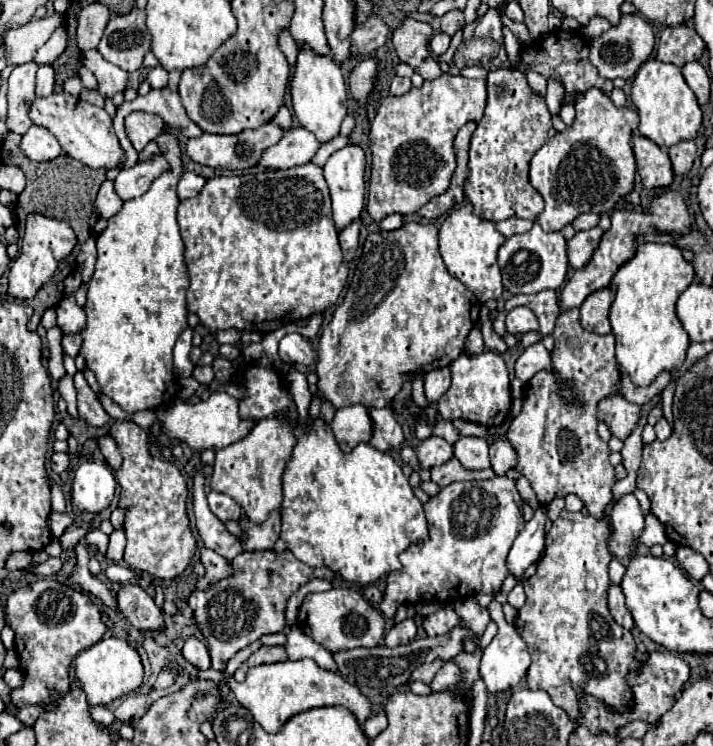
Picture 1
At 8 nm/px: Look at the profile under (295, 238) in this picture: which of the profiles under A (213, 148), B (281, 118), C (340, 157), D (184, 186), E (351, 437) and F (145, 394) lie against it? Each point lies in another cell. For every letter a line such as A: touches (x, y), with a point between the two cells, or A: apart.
A: touches (232, 172)
B: apart
C: touches (330, 200)
D: touches (197, 193)
E: apart
F: touches (183, 256)

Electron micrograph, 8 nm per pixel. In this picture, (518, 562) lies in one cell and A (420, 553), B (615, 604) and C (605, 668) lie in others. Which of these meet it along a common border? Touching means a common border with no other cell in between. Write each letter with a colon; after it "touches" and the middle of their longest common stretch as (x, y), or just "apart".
A: touches (511, 547)
B: apart
C: touches (543, 548)

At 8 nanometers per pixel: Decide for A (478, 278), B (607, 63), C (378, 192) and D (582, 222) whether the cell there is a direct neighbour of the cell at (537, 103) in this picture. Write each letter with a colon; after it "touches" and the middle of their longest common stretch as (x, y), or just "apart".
A: touches (479, 216)
B: apart
C: touches (486, 101)
D: apart

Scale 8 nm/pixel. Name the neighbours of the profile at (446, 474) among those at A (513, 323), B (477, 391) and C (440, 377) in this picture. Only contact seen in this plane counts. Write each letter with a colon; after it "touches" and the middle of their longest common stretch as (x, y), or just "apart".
A: apart
B: apart
C: apart

